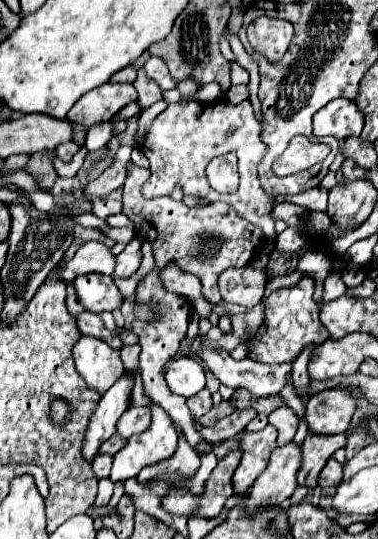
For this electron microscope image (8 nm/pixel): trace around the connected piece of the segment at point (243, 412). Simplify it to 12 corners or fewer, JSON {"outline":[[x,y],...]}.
{"outline":[[253,408],[238,409],[212,427],[194,421],[204,441],[229,439],[243,431],[256,415]]}

